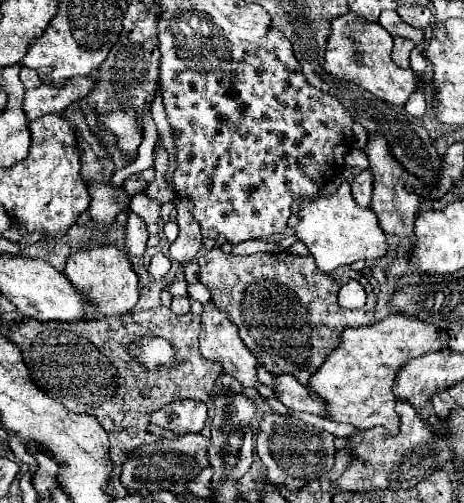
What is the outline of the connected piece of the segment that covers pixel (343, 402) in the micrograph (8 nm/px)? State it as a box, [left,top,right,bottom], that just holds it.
[307,314,447,434]

